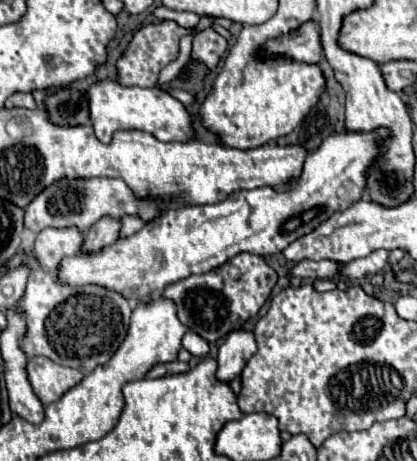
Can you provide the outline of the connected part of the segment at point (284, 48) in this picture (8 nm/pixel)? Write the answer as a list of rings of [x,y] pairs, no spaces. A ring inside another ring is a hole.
[[[309,21],[301,25],[297,31],[269,41],[261,57],[269,57],[269,55],[283,55],[287,59],[297,59],[305,63],[319,63],[321,61],[321,41],[317,33],[317,25]]]

